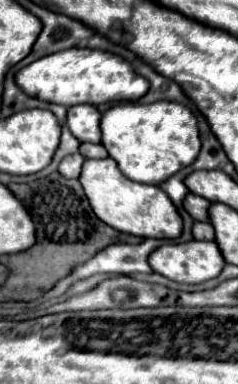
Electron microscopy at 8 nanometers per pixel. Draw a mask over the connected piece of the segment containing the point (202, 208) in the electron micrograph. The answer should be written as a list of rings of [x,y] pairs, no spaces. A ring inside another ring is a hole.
[[[188,194],[186,200],[184,200],[184,208],[186,212],[198,220],[198,222],[208,222],[208,208],[210,208],[210,202],[206,198],[200,198],[196,194]]]

